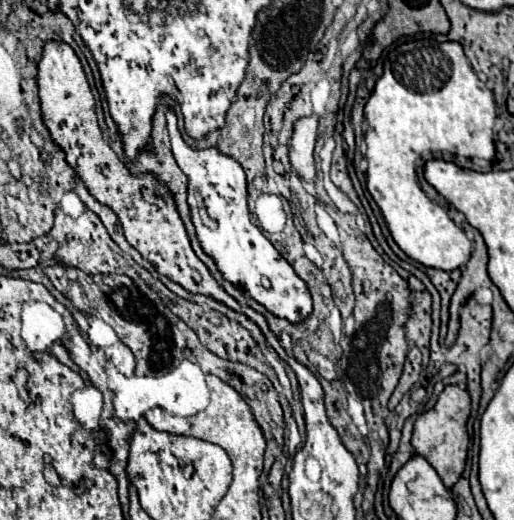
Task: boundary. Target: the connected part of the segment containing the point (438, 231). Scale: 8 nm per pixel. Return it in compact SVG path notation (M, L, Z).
M400 38L388 50L384 58L384 72L376 80L376 86L364 106L366 116L366 160L368 160L368 178L366 186L374 202L384 214L386 226L400 246L400 250L412 260L438 268L438 270L456 270L466 264L470 258L472 242L466 238L462 228L458 228L448 216L446 210L434 204L422 188L416 184L414 162L421 156L424 161L443 159L446 154L460 158L494 158L494 120L496 104L492 90L486 88L470 68L470 62L458 42L436 42L434 38Z

